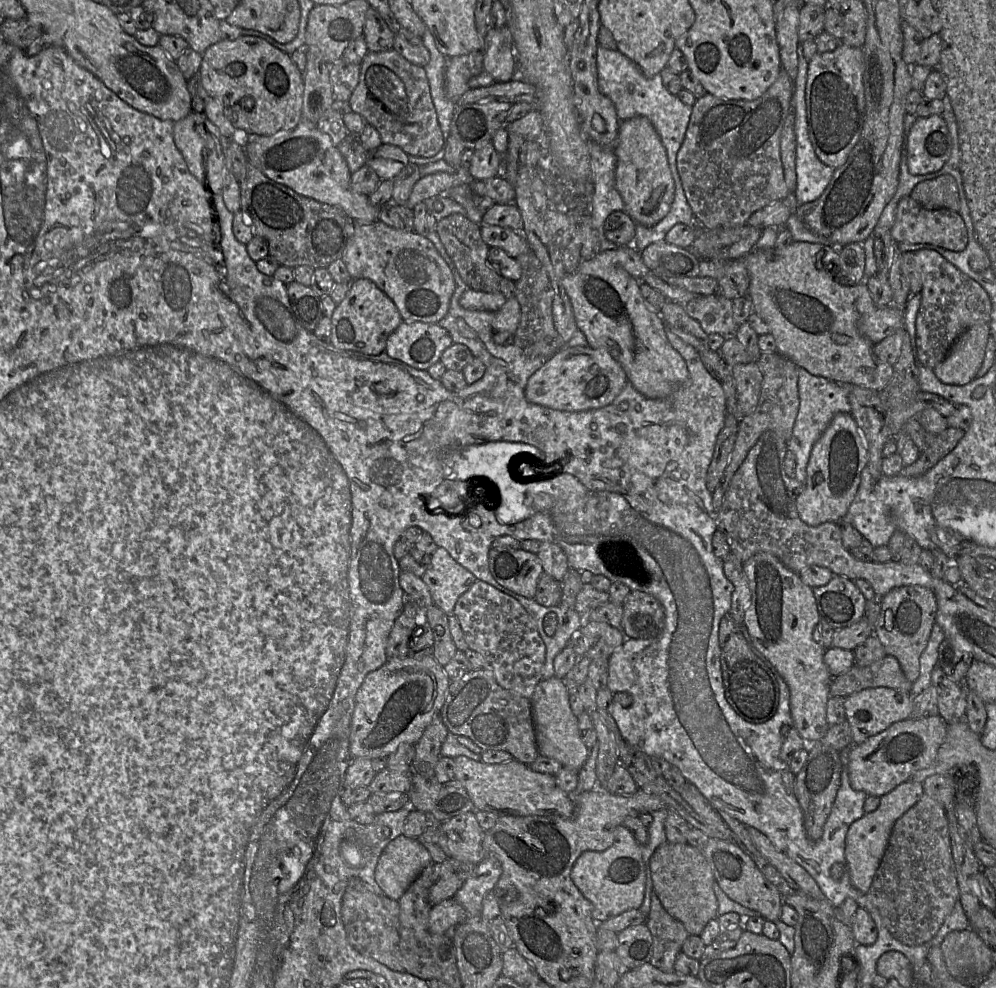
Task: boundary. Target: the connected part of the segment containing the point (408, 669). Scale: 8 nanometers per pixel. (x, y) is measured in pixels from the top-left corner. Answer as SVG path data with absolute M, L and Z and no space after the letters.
M433 656L390 658L380 668L368 673L355 697L349 737L351 758L386 758L401 744L415 745L444 705L450 682L444 668Z

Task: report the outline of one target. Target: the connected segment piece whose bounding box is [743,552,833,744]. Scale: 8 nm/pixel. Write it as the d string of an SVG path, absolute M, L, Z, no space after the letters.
M767 552L750 557L743 563L743 570L751 591L744 626L758 651L787 683L793 725L801 738L807 744L821 741L830 727L826 720L826 708L833 677L824 663L826 649L814 639L820 616L813 588Z

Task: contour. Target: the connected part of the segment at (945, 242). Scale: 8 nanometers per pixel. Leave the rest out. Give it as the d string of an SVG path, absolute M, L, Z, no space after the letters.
M910 196L903 197L898 202L890 235L895 243L932 244L954 252L964 250L967 244L965 224L958 212L949 209L928 210Z

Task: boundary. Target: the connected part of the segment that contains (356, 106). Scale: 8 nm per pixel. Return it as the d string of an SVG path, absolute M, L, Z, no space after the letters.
M393 49L364 56L359 82L347 103L376 129L383 144L396 146L407 155L428 158L444 147L424 68L411 64Z

